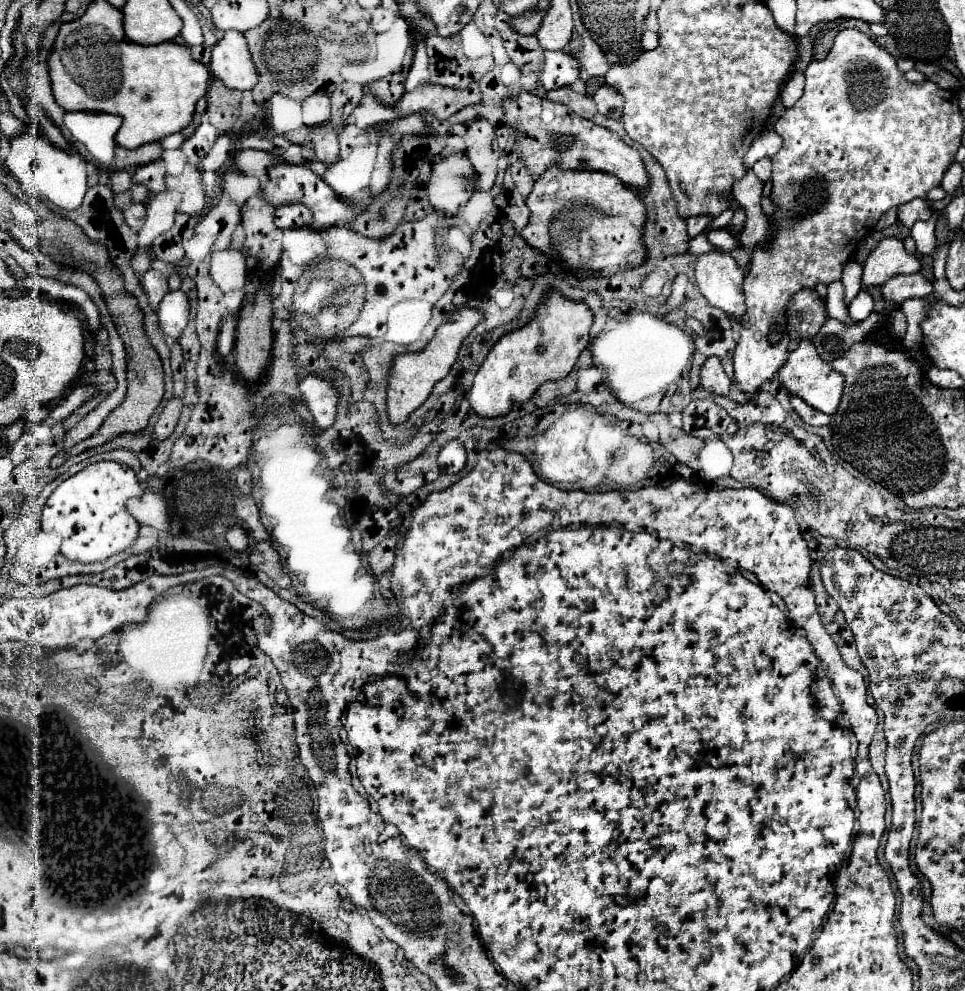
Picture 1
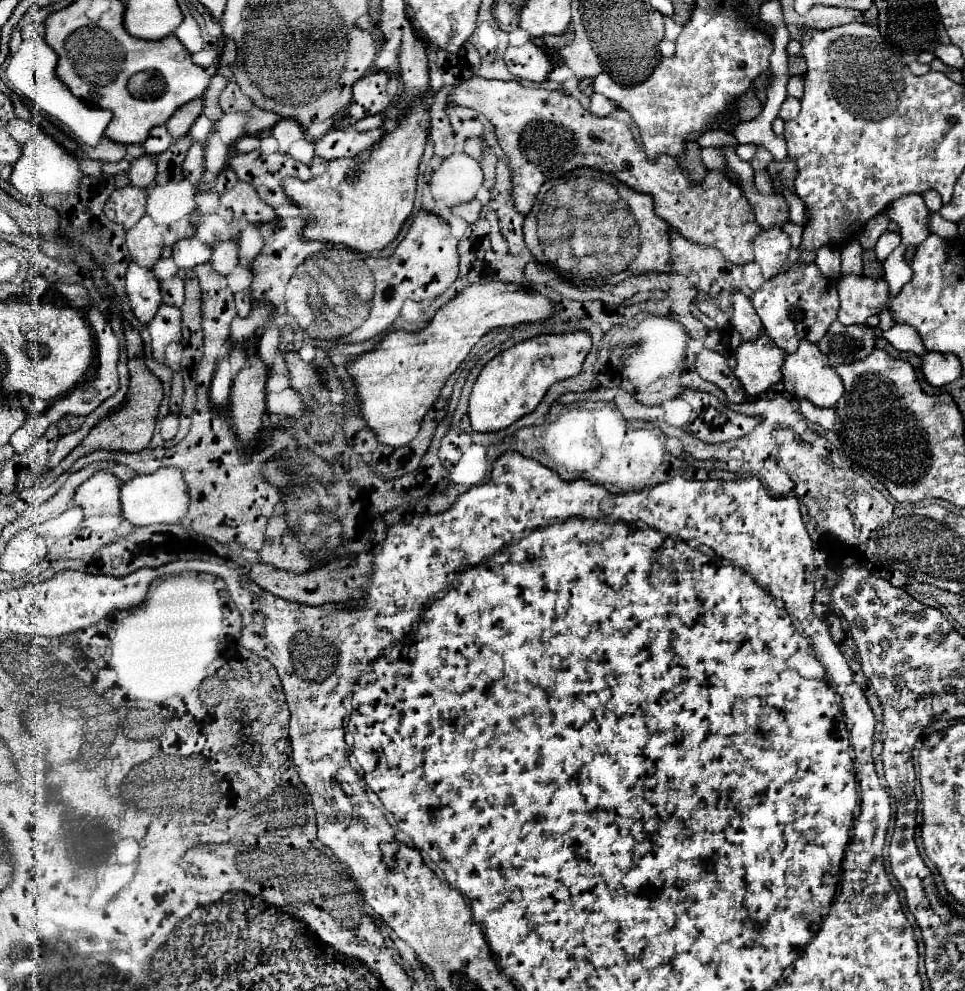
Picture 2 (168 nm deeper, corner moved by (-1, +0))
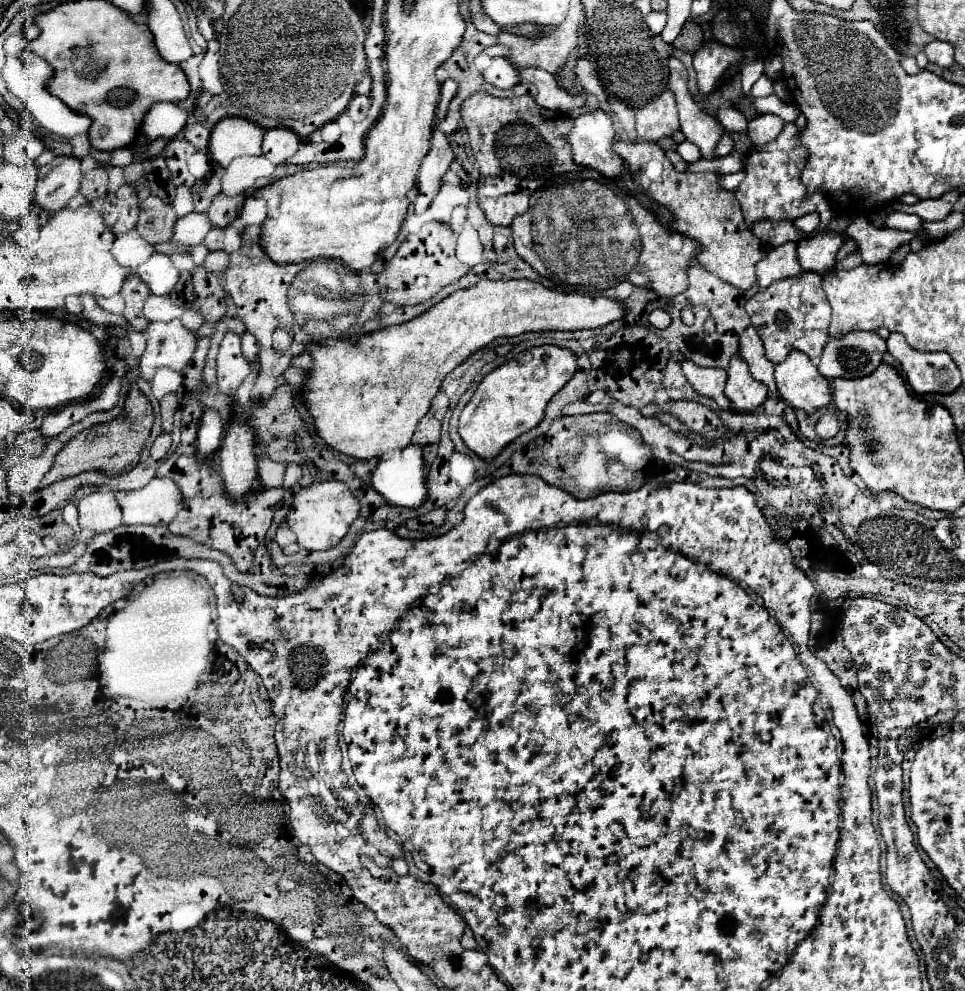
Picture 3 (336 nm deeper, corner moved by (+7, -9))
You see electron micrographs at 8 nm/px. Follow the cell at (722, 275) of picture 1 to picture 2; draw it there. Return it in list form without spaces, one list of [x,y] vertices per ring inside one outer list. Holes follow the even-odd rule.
[[[733,293],[733,323],[743,341],[755,341],[763,333],[763,323],[743,293]]]

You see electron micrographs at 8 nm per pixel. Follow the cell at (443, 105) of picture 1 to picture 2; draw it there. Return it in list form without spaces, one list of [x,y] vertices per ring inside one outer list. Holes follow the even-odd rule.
[[[471,77],[453,89],[451,103],[483,113],[495,127],[497,143],[509,159],[511,183],[513,183],[511,195],[515,209],[521,215],[527,215],[531,211],[535,195],[545,181],[557,179],[577,167],[593,167],[603,173],[615,175],[631,189],[649,193],[655,199],[655,213],[659,213],[659,217],[663,217],[671,225],[671,229],[675,229],[685,239],[719,249],[723,257],[735,265],[747,265],[753,261],[753,241],[761,233],[761,227],[757,229],[755,215],[751,213],[751,205],[747,205],[747,199],[743,197],[741,189],[723,171],[709,171],[703,183],[695,183],[671,155],[657,155],[655,161],[649,159],[645,155],[643,145],[633,139],[627,123],[617,121],[613,117],[605,119],[595,117],[585,107],[581,107],[577,99],[561,95],[559,91],[523,87],[517,81],[489,81],[483,77]]]

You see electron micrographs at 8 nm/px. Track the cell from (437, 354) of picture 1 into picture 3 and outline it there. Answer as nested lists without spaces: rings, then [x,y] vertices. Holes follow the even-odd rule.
[[[497,280],[479,282],[471,288],[457,290],[443,302],[429,308],[411,322],[375,330],[359,342],[337,342],[335,346],[309,346],[313,368],[305,386],[305,404],[315,418],[319,436],[337,452],[367,460],[379,458],[387,450],[401,450],[411,442],[417,422],[427,414],[443,378],[473,352],[491,344],[501,336],[517,336],[523,332],[543,330],[585,330],[601,328],[613,320],[623,318],[619,302],[609,298],[589,298],[581,294],[559,294],[547,290],[533,280]]]

